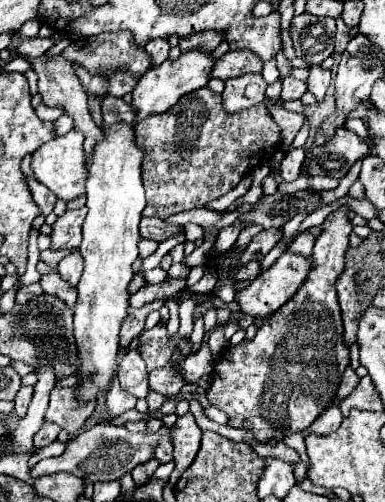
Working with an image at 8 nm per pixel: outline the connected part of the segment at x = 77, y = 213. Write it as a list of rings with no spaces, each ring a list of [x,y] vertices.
[[[79,208],[79,210],[67,210],[61,218],[57,218],[51,232],[51,240],[53,240],[51,250],[63,250],[63,248],[73,250],[81,246],[81,226],[85,216],[87,210]]]

